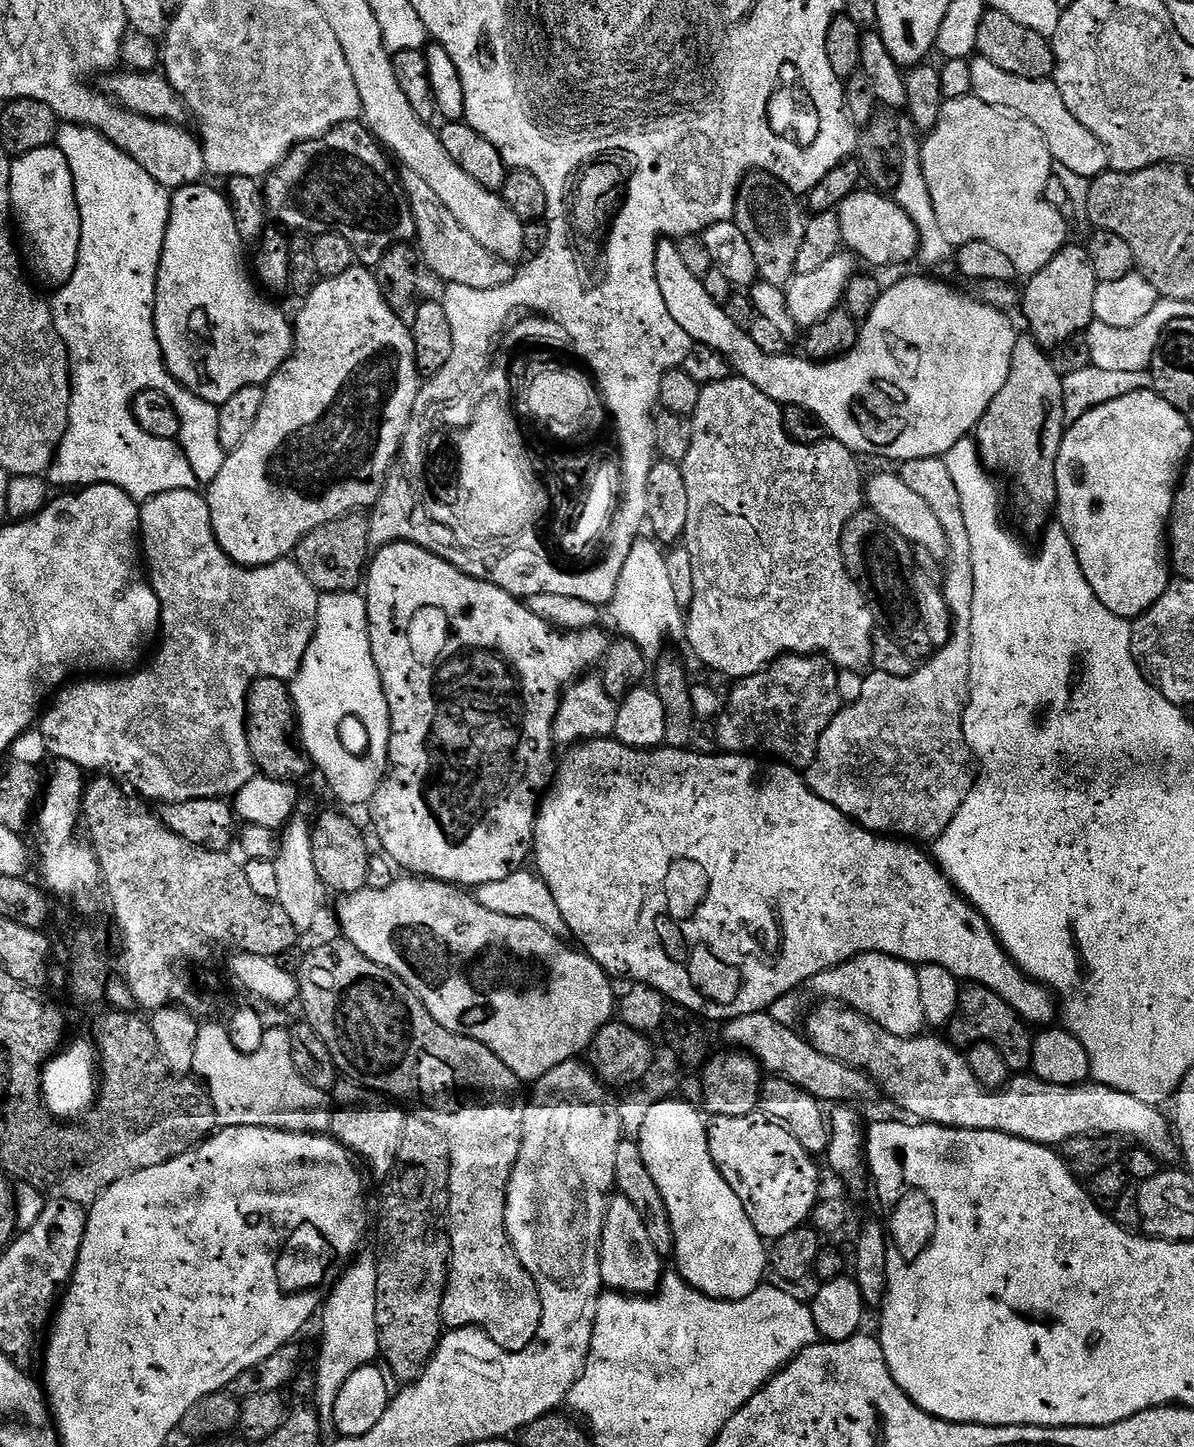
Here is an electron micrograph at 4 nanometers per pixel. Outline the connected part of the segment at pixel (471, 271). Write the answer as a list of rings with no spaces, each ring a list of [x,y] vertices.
[[[404,170],[399,173],[400,183],[404,185],[404,193],[410,202],[410,210],[414,214],[416,223],[415,243],[418,245],[420,258],[425,269],[428,268],[444,280],[445,285],[457,284],[458,286],[474,286],[474,290],[494,290],[494,286],[502,286],[510,282],[514,275],[513,261],[504,260],[494,255],[482,242],[477,242],[472,235],[466,234],[466,230],[442,206],[442,198],[426,186],[421,175]]]

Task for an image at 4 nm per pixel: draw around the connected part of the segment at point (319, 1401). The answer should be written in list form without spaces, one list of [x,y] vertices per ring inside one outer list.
[[[360,1254],[344,1270],[344,1275],[331,1289],[322,1305],[324,1316],[324,1345],[316,1360],[316,1401],[315,1407],[321,1421],[331,1421],[332,1411],[338,1402],[346,1378],[362,1366],[373,1363],[380,1356],[378,1326],[376,1325],[376,1295],[378,1294],[378,1266],[376,1256]]]

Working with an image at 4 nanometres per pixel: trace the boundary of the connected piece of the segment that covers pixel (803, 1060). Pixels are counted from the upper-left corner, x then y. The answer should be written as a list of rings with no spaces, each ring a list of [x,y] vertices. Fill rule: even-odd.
[[[768,1012],[746,1014],[737,1020],[727,1021],[723,1028],[724,1040],[728,1043],[725,1045],[755,1056],[765,1073],[794,1082],[794,1086],[806,1090],[806,1094],[815,1100],[832,1106],[852,1106],[857,1103],[855,1100],[868,1100],[872,1095],[877,1095],[876,1085],[865,1072],[846,1066],[834,1058],[826,1058],[826,1054],[814,1050],[814,1046],[801,1033],[799,1036],[795,1027],[778,1022]]]

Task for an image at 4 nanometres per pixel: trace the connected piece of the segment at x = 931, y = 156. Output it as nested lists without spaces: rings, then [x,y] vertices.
[[[973,95],[945,100],[942,114],[938,118],[934,130],[927,133],[920,144],[920,161],[922,162],[922,174],[926,178],[926,186],[930,189],[930,202],[934,202],[934,214],[938,214],[938,226],[942,226],[942,234],[946,234],[946,238],[952,245],[959,246],[971,240],[990,242],[994,246],[998,246],[998,250],[1003,250],[1008,255],[1010,262],[1014,262],[1017,273],[1021,277],[1031,278],[1037,276],[1042,270],[1042,266],[1046,266],[1046,262],[1050,262],[1050,258],[1054,258],[1054,254],[1058,254],[1058,250],[1062,250],[1064,245],[1069,243],[1068,224],[1064,221],[1065,213],[1052,206],[1044,197],[1046,182],[1052,175],[1053,164],[1052,155],[1046,146],[1046,138],[1042,138],[1042,130],[1038,130],[1038,126],[1034,126],[1034,122],[1022,118],[1017,112],[1012,112],[1009,108],[990,106]]]

